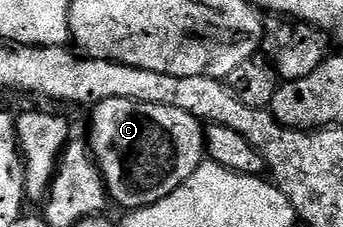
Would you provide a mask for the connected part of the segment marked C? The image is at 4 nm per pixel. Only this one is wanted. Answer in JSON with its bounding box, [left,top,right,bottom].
[89,98,205,210]

